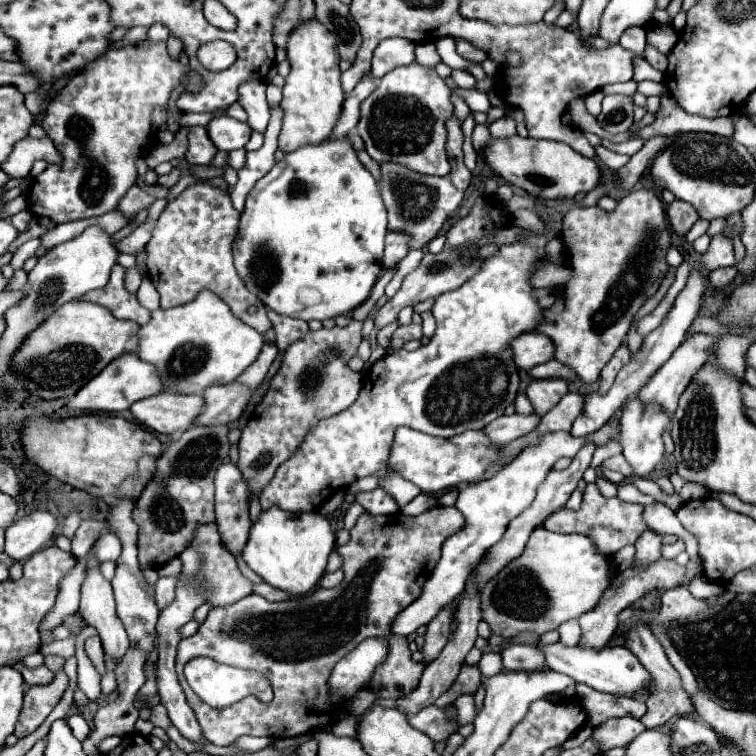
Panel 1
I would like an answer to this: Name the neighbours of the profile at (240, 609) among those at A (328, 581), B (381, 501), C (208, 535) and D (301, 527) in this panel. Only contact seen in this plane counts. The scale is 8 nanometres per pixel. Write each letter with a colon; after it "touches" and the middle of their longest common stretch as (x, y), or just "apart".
A: touches (335, 586)
B: touches (380, 514)
C: touches (233, 602)
D: touches (304, 595)

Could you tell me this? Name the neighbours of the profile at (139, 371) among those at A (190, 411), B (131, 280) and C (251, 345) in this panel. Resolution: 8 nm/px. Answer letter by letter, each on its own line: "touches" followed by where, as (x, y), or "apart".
A: touches (144, 397)
B: apart
C: touches (152, 366)

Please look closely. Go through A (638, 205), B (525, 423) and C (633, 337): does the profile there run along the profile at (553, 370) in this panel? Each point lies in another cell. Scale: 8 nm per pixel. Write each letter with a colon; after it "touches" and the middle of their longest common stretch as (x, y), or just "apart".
A: touches (566, 365)
B: apart
C: apart

